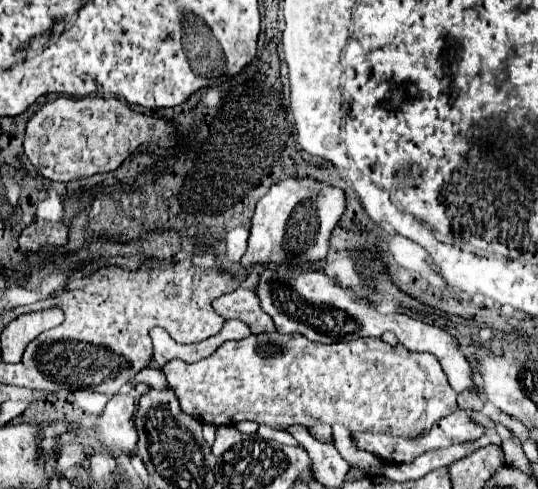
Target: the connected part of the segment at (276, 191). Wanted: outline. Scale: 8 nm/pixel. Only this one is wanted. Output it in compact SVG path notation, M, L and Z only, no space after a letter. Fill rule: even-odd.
M292 176L280 180L268 190L268 194L256 206L250 226L248 250L242 256L242 264L244 266L252 266L256 262L298 264L308 260L320 260L328 252L330 232L334 230L342 214L344 214L344 192L340 188L334 188L308 176L304 178Z

